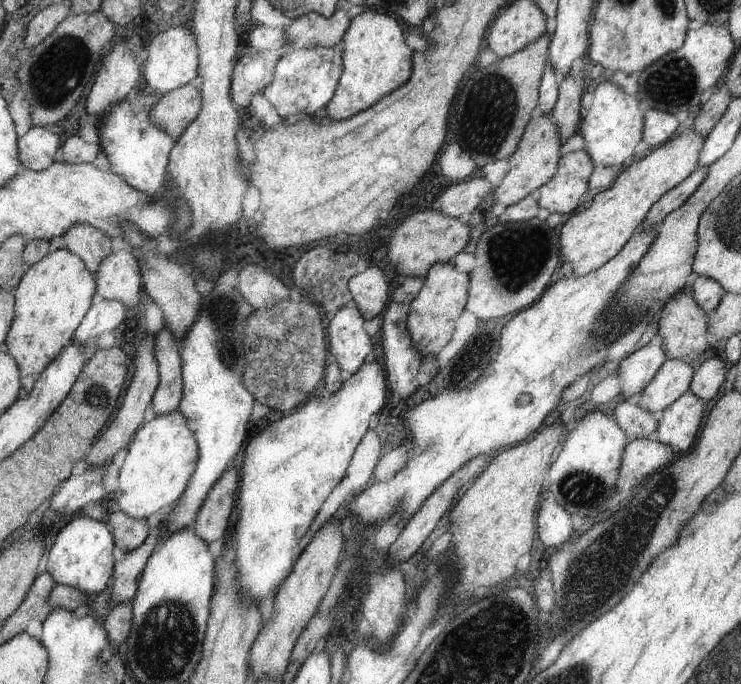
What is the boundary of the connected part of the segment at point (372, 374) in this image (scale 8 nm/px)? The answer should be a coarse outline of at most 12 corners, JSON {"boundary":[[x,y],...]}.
{"boundary":[[365,362],[248,444],[234,564],[275,597],[386,404]]}

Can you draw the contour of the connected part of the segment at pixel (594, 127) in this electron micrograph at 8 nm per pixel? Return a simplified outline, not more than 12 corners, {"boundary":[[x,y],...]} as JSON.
{"boundary":[[602,80],[579,124],[602,166],[624,164],[642,140],[638,100]]}

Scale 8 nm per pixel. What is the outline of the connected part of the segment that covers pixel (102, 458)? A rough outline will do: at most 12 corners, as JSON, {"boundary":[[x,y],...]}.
{"boundary":[[136,336],[133,380],[88,466],[132,442],[160,382],[152,337]]}

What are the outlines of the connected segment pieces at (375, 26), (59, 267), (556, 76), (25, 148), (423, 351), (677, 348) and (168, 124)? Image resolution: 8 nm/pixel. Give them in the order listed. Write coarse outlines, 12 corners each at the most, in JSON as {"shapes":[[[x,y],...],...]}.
{"shapes":[[[365,8],[345,32],[345,70],[323,111],[344,120],[410,78],[396,18]],[[28,241],[5,338],[28,393],[72,342],[97,285]],[[546,64],[540,114],[529,120],[493,191],[507,207],[557,174],[562,155],[552,112],[563,74]],[[33,126],[19,141],[26,170],[45,171],[60,138]],[[433,264],[412,299],[407,329],[436,357],[464,312],[469,275]],[[677,292],[659,312],[668,359],[702,355],[712,342],[708,314]],[[201,89],[161,95],[151,121],[177,140],[200,114]]]}

